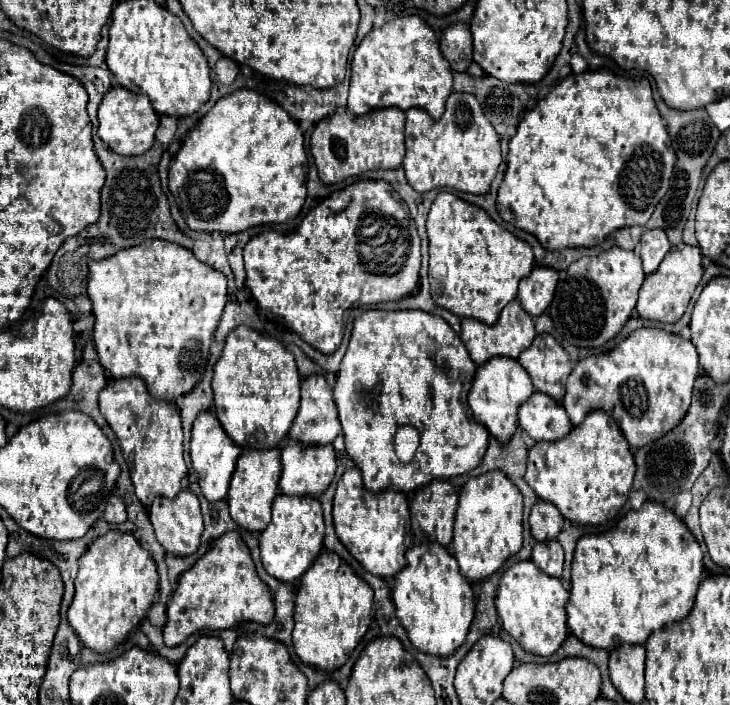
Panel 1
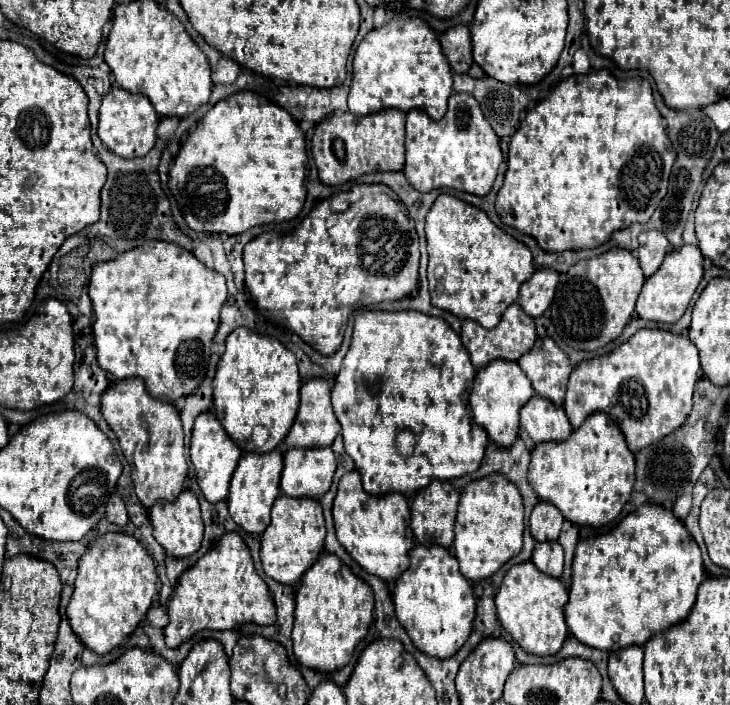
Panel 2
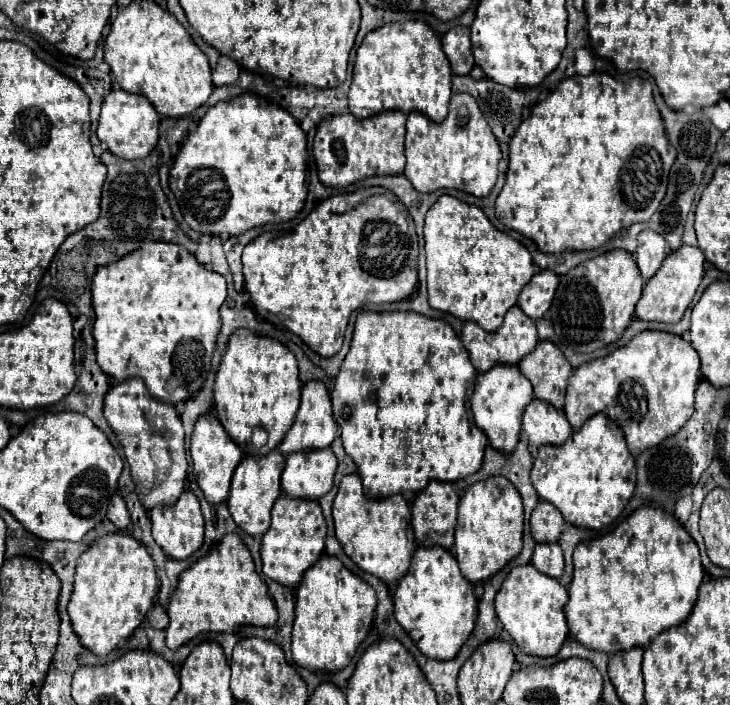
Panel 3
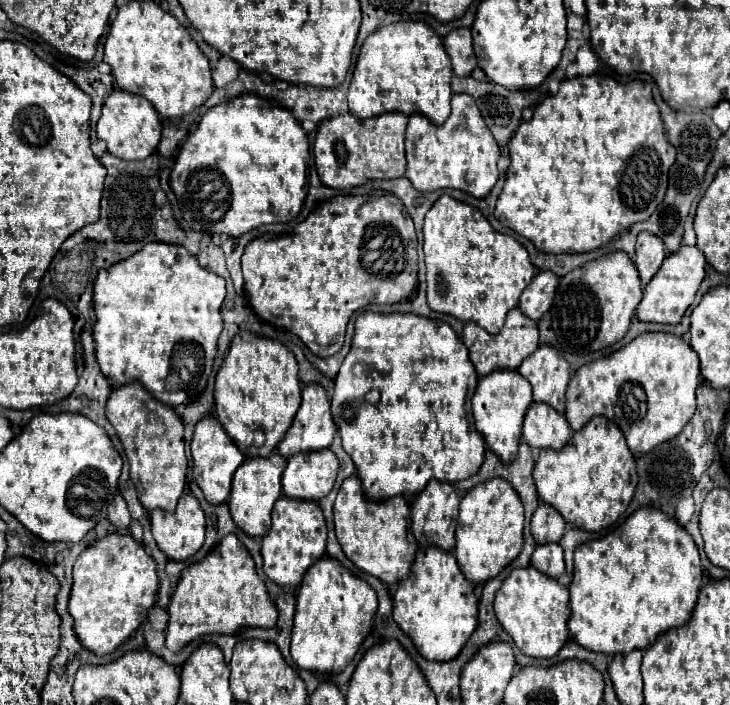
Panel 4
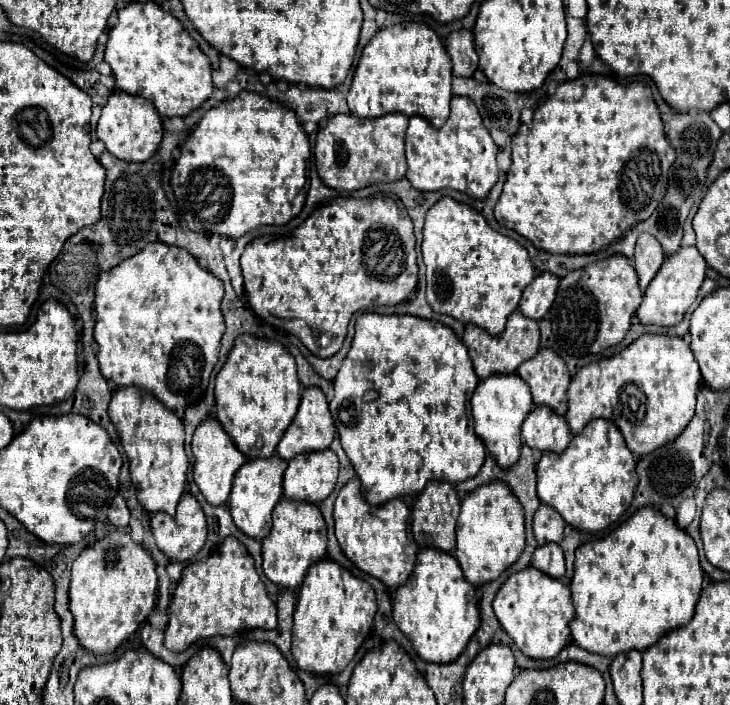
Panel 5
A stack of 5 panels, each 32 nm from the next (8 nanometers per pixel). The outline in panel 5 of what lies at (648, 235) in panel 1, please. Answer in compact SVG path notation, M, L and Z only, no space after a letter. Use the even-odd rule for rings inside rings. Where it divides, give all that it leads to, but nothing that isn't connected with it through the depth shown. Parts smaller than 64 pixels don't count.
M640 236L636 242L636 254L634 254L634 270L640 280L640 290L646 290L650 280L656 276L664 262L664 254L660 244L652 240L652 236Z

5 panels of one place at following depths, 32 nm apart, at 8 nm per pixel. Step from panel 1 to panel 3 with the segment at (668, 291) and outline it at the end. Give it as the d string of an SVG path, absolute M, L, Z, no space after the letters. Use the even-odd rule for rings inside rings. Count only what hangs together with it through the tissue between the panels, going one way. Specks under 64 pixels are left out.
M682 246L676 252L670 252L664 258L664 264L656 272L652 280L642 290L642 298L636 306L636 316L640 320L650 320L650 322L670 322L676 324L684 310L690 306L694 300L694 294L704 278L704 254L700 252L698 246Z

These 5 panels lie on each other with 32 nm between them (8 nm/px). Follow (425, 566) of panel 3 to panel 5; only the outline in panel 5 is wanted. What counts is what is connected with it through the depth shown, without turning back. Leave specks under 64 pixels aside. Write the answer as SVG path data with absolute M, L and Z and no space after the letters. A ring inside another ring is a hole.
M436 548L418 552L412 576L394 594L394 622L408 636L424 662L450 664L460 656L480 626L476 588L464 580L456 558Z

